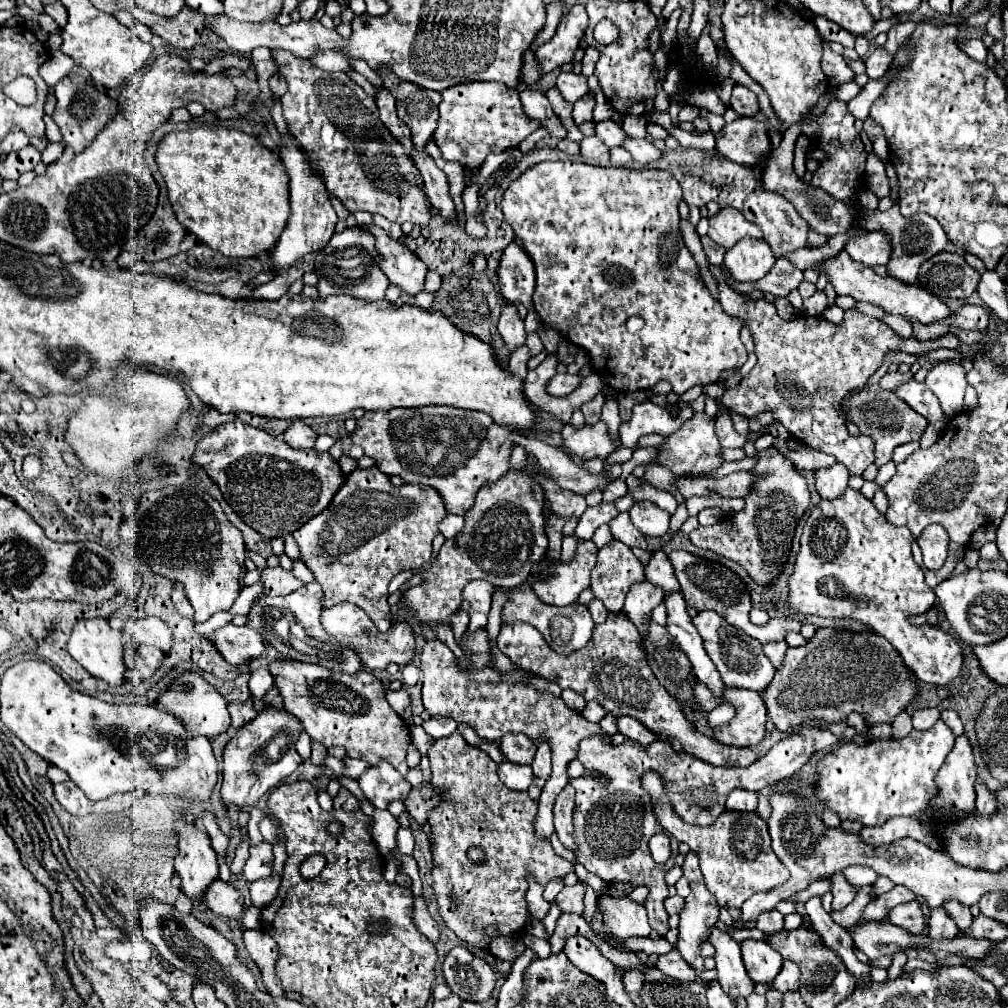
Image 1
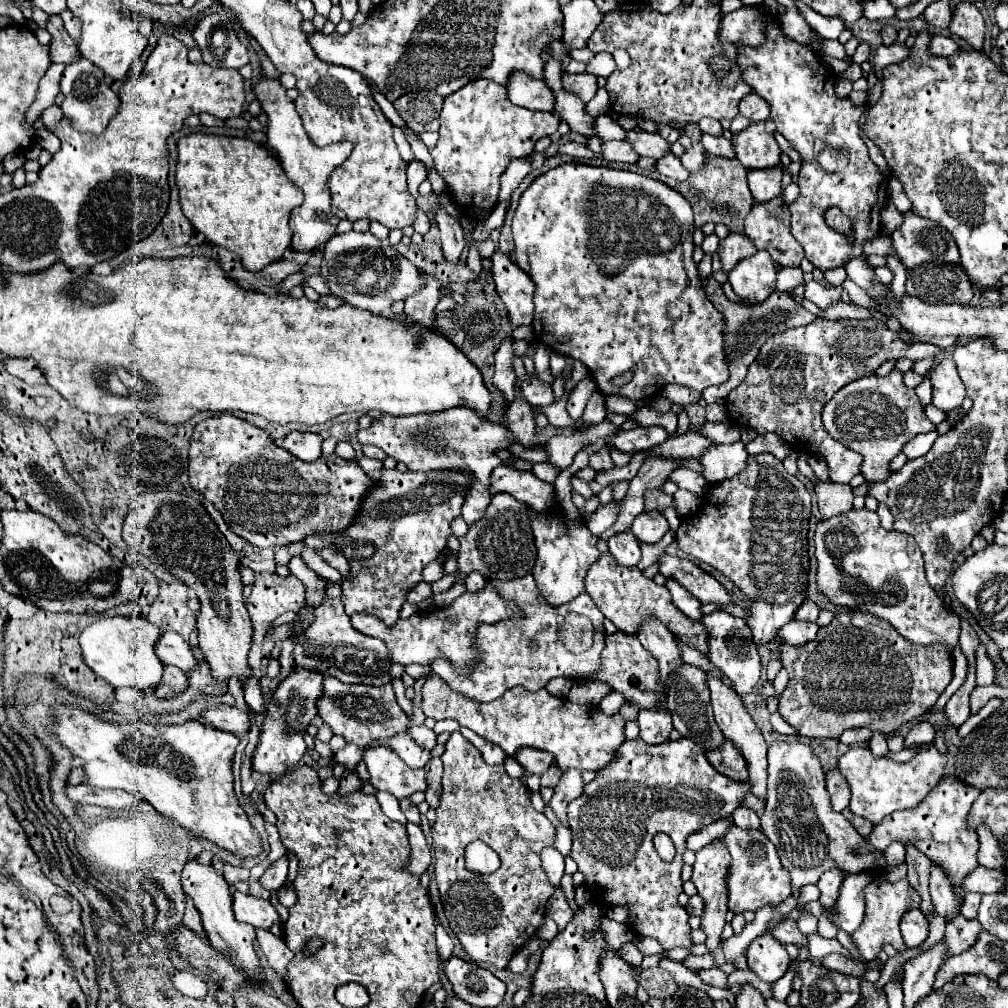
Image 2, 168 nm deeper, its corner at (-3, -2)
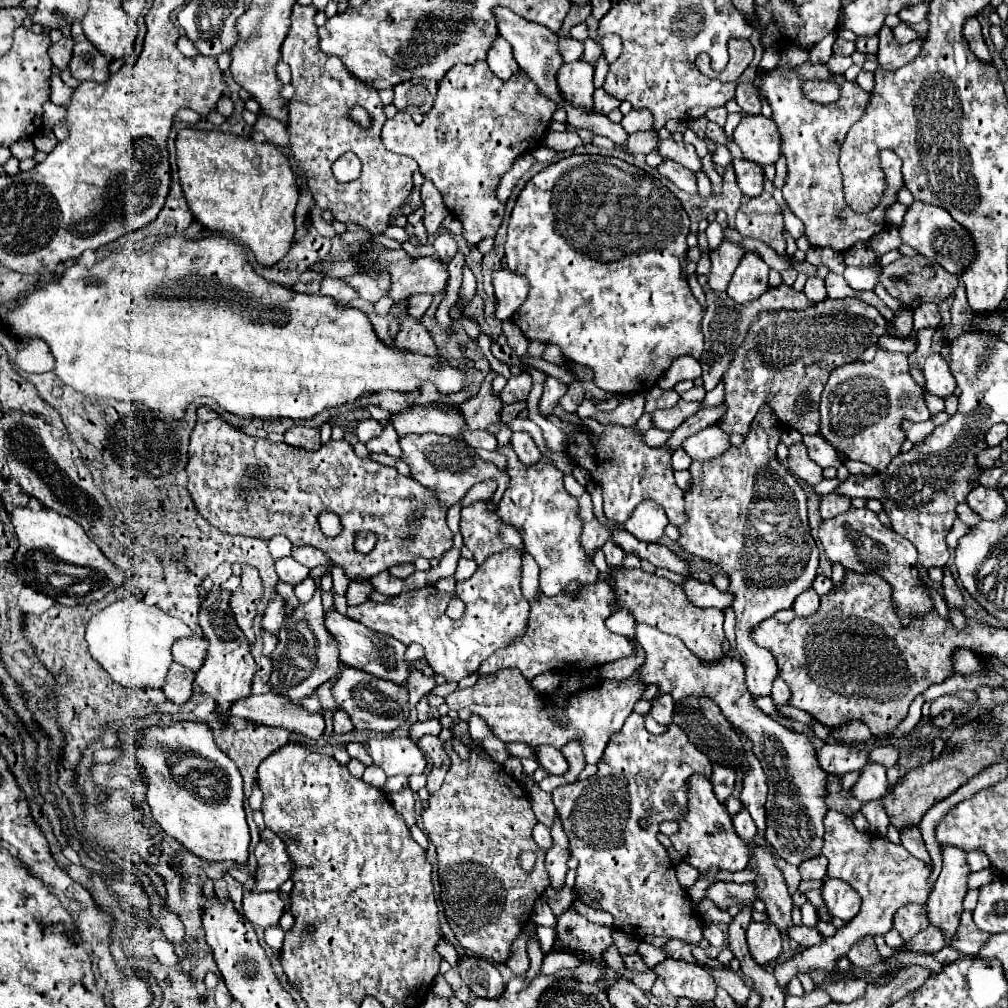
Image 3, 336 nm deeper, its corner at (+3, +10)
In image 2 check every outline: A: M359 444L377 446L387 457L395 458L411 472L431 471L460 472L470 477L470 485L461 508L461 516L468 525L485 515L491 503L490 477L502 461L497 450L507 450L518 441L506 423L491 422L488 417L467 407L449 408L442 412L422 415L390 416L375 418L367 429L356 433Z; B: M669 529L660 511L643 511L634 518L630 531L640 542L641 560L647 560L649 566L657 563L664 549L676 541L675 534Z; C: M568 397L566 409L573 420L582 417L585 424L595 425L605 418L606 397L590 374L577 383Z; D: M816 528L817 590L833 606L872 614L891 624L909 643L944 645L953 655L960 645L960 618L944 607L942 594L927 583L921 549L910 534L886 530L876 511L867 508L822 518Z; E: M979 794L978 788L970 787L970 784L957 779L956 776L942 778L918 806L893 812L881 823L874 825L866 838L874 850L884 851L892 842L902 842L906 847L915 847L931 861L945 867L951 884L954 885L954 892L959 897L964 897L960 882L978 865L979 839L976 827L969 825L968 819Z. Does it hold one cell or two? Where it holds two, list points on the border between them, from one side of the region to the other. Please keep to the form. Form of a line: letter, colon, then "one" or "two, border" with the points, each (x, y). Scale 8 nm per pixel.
A: one
B: two, border (669, 530), (654, 543), (640, 543)
C: two, border (596, 388), (590, 394), (583, 408), (582, 417)
D: one
E: one

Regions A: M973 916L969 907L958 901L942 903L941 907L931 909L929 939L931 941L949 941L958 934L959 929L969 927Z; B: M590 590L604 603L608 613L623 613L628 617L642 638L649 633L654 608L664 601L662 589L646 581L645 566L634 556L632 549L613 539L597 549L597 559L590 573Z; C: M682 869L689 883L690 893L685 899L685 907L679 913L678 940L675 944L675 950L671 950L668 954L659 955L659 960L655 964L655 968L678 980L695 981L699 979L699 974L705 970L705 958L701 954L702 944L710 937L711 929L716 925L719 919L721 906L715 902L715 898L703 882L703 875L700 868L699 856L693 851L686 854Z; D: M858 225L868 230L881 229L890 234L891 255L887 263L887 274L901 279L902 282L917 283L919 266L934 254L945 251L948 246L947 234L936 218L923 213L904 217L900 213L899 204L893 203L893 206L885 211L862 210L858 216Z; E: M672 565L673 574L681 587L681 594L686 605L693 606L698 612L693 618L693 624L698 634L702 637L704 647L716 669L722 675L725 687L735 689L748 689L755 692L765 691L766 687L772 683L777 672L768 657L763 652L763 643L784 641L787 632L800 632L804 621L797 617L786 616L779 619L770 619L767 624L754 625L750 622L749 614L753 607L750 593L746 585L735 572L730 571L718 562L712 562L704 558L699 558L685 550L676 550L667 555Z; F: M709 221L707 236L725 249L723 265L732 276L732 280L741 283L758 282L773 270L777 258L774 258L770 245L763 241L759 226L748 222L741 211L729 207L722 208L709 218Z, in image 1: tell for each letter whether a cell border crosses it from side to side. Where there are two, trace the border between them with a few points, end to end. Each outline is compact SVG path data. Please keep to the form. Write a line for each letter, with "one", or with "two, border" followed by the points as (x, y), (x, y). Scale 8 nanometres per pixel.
A: two, border (940, 907), (949, 915), (958, 929)
B: two, border (645, 581), (635, 582), (629, 588), (624, 598), (623, 612)
C: two, border (675, 949), (687, 961), (699, 973)
D: one
E: two, border (699, 611), (713, 609), (731, 625), (741, 629), (762, 643)
F: two, border (762, 240), (746, 236), (725, 250)

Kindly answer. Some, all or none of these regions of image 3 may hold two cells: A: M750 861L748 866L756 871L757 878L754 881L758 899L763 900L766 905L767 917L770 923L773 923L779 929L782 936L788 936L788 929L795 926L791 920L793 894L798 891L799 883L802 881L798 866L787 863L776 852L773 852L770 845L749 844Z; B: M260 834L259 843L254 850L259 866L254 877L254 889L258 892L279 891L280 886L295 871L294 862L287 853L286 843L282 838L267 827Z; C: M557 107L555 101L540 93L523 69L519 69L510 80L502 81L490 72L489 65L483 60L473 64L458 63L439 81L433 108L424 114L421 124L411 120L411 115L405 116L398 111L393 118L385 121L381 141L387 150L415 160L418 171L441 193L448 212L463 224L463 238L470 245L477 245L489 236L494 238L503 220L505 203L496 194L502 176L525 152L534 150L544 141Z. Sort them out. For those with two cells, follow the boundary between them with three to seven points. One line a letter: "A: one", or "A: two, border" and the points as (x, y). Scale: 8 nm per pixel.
A: two, border (773, 852), (771, 857), (776, 867), (782, 873), (787, 890), (791, 894)
B: one
C: one

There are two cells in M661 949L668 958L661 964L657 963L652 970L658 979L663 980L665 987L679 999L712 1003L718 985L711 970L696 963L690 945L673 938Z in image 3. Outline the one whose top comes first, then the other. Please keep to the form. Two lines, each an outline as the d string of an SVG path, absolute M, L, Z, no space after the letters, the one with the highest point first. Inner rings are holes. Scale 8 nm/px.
M673 938L662 946L661 949L666 952L668 957L673 958L673 960L682 960L690 964L696 963L690 945L684 942L684 940Z
M668 957L652 969L665 987L679 999L689 998L695 1002L712 1003L716 985L711 970L699 963L688 963Z

